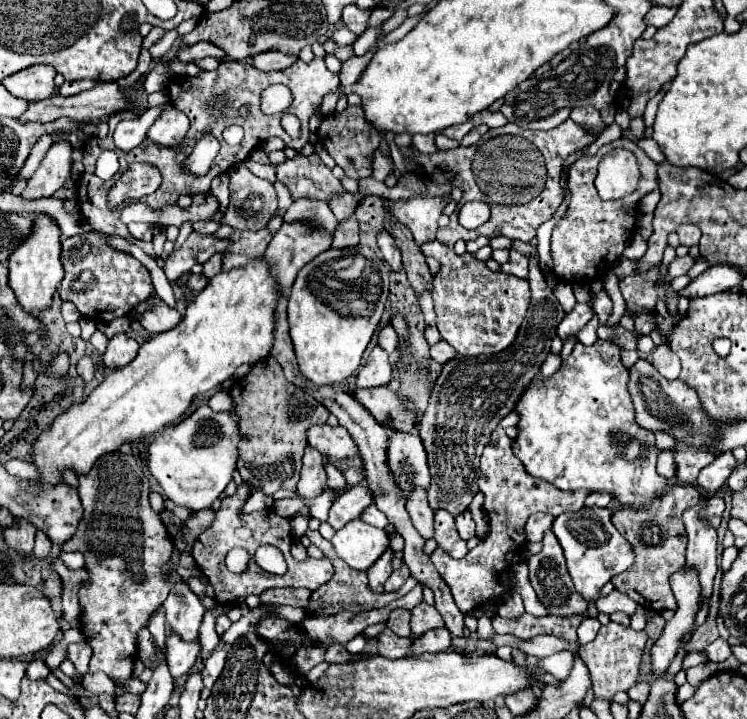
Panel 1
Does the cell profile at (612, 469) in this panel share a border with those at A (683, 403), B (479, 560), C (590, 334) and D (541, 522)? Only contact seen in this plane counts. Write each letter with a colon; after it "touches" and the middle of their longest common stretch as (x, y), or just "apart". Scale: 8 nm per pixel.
A: touches (634, 407)
B: touches (542, 479)
C: touches (587, 344)
D: apart

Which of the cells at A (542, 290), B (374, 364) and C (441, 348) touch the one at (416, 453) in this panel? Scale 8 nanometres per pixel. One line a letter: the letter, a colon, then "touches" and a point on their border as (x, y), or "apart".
A: touches (426, 458)
B: apart
C: apart

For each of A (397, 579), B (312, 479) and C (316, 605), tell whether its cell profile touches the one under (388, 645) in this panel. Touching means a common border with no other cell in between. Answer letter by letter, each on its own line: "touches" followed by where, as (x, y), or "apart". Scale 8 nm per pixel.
A: apart
B: apart
C: apart

